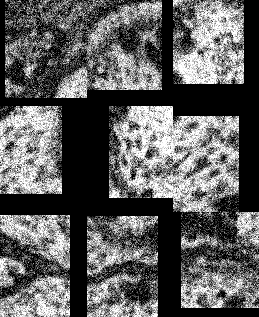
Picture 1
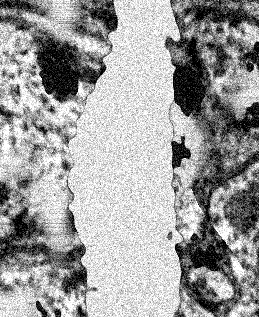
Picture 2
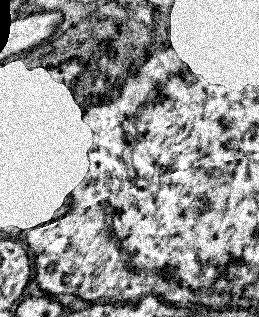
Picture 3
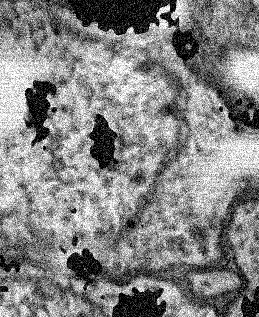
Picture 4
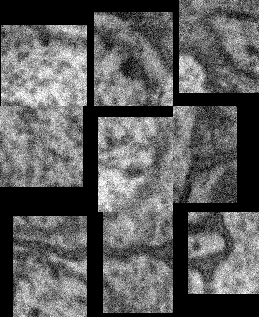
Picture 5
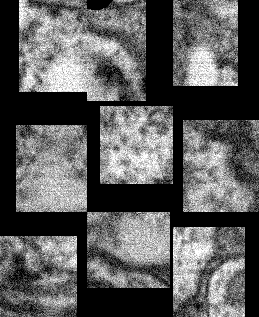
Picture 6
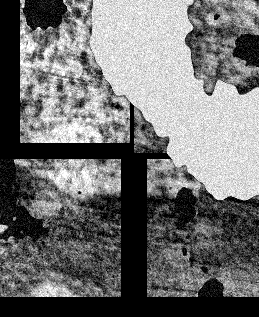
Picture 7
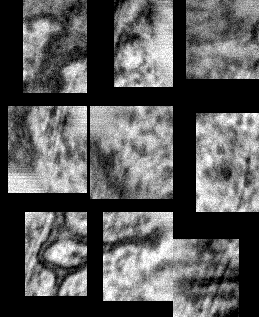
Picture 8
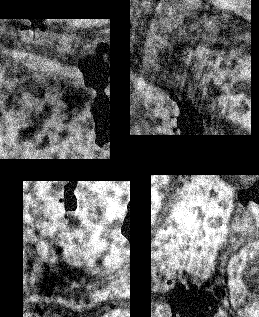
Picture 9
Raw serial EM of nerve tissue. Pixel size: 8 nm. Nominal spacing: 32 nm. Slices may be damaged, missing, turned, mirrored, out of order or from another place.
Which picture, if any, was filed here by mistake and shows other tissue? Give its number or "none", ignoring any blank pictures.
7

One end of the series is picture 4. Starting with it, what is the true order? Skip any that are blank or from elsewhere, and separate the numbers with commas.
4, 5, 3, 8, 6, 9, 1, 2

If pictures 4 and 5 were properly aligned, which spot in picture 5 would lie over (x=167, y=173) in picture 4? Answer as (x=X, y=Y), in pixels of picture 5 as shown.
(x=166, y=162)

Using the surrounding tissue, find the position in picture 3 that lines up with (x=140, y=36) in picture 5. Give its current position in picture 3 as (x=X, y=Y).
(x=150, y=62)

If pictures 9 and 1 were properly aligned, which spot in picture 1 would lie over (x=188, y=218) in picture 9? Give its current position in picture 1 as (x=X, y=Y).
(x=28, y=160)

